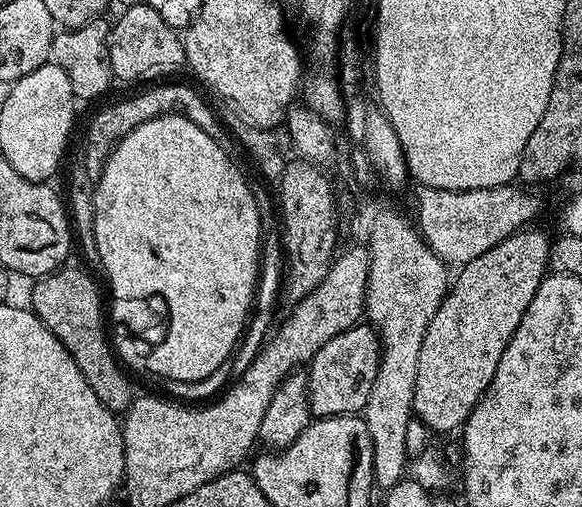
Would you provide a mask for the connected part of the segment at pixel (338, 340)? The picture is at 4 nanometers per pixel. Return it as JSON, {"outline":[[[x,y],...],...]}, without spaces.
{"outline":[[[358,325],[331,337],[307,364],[309,409],[314,416],[326,419],[332,415],[356,415],[364,412],[371,385],[379,373],[381,340],[369,325]]]}

